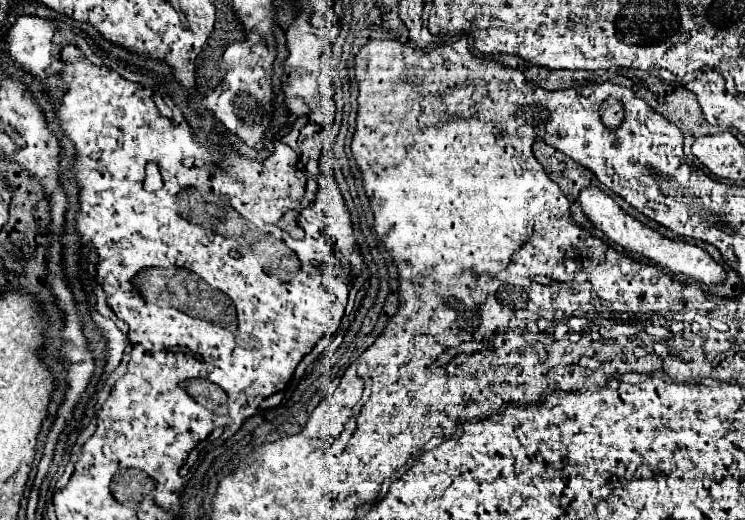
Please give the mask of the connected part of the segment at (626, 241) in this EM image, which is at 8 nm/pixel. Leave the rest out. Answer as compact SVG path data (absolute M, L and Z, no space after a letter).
M588 187L580 191L580 205L584 209L584 213L588 215L588 219L608 235L608 239L616 245L620 245L622 249L630 251L630 253L642 253L644 257L648 257L652 263L672 271L672 273L682 273L686 277L692 277L700 283L712 285L712 283L722 283L724 281L724 267L718 265L704 249L684 243L684 241L670 241L664 239L662 235L658 235L656 231L652 231L650 227L638 223L634 217L626 215L606 193L602 193L596 187Z

